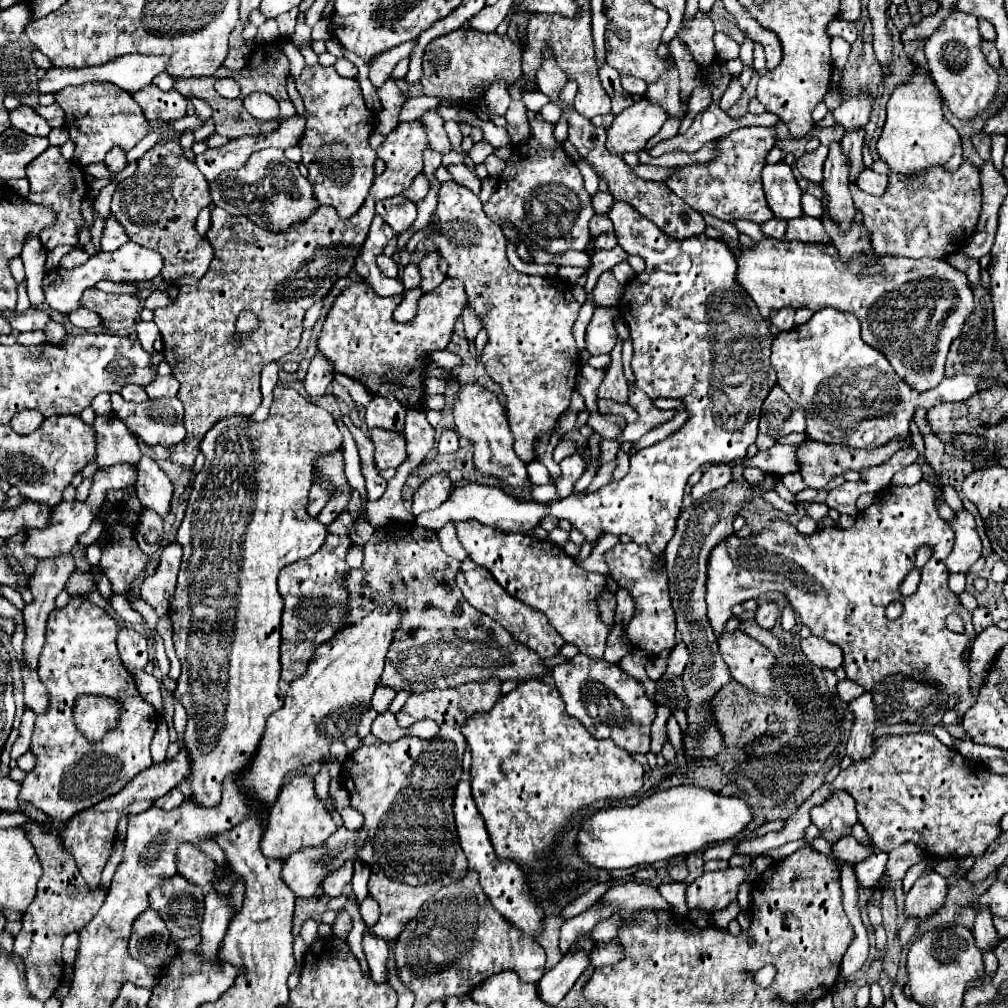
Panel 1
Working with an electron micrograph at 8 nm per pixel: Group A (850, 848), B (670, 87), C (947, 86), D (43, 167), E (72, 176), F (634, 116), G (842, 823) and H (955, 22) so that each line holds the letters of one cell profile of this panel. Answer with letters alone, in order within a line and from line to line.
A
B
C H
D E
F
G

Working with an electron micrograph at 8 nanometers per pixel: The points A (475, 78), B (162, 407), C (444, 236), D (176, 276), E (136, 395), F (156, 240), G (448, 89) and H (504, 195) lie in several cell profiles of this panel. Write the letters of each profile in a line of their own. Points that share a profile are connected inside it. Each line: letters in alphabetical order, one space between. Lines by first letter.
A G
B
C
D F
E
H

